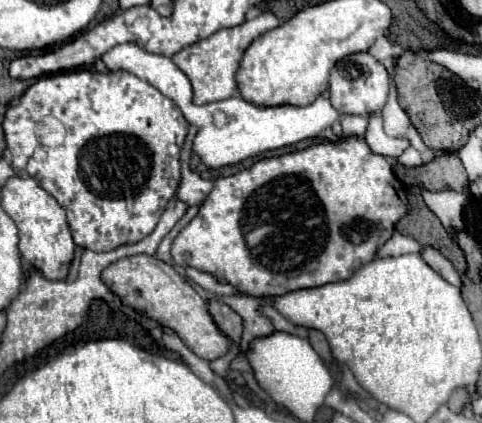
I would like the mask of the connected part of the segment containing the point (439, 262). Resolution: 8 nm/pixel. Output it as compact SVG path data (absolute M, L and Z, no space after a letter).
M425 246L423 248L423 252L421 252L421 256L423 256L423 260L427 262L427 264L431 264L431 268L435 268L435 272L439 272L449 284L455 284L455 286L463 286L463 282L461 282L461 276L459 276L459 272L455 270L455 266L439 252L439 250L435 250L435 248L431 248L431 246Z

